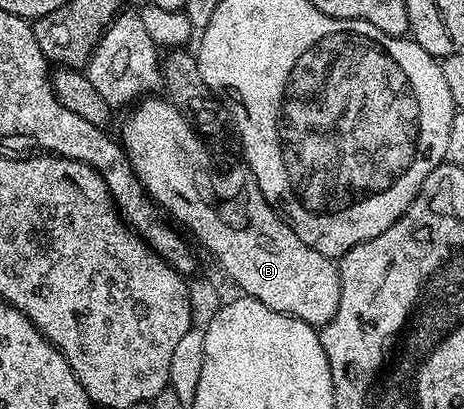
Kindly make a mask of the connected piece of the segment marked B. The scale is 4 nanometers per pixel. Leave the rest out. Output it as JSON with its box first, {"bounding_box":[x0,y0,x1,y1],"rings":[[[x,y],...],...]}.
{"bounding_box":[118,97,341,329],"rings":[[[159,97],[140,98],[130,108],[132,111],[124,117],[123,128],[119,131],[120,136],[118,135],[123,151],[131,162],[131,168],[147,196],[188,236],[196,235],[199,238],[200,245],[219,262],[220,269],[243,290],[240,292],[244,296],[259,299],[261,305],[269,305],[269,309],[277,313],[292,315],[305,321],[310,327],[322,329],[333,317],[333,313],[337,313],[337,305],[341,301],[338,266],[327,256],[317,253],[317,249],[305,245],[305,241],[301,241],[301,237],[293,233],[287,220],[267,204],[247,166],[239,165],[228,171],[214,171],[215,163],[207,152],[208,144],[195,130],[190,118],[174,102],[163,97],[155,98]]]}

